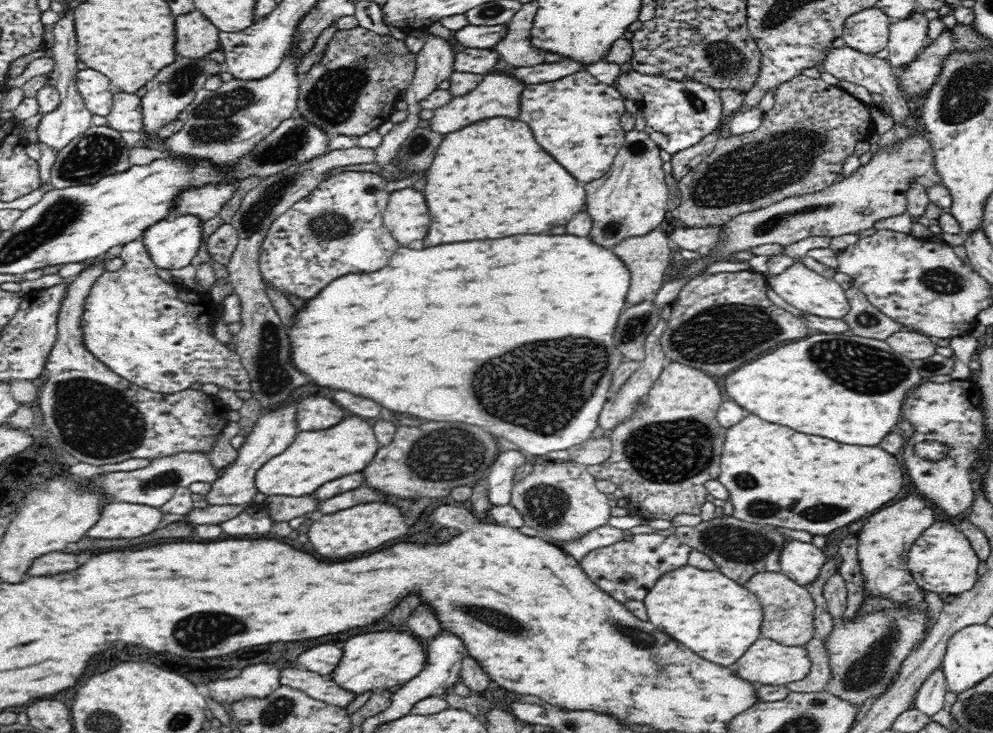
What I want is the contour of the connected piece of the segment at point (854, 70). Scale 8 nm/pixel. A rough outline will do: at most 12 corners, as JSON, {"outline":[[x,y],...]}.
{"outline":[[832,46],[826,73],[882,95],[895,122],[911,101],[886,60]]}

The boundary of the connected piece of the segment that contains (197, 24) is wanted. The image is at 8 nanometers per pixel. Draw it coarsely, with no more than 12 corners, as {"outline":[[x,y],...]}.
{"outline":[[202,13],[176,16],[174,52],[204,60],[220,31]]}

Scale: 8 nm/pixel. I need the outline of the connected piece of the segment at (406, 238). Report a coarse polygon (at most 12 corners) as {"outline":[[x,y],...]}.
{"outline":[[391,192],[384,224],[400,244],[430,226],[424,194]]}

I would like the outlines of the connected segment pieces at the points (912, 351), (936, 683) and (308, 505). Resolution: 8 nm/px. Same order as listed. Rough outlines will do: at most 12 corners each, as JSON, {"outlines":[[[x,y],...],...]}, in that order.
{"outlines":[[[914,331],[896,332],[885,341],[911,361],[936,354],[936,344]],[[936,669],[914,694],[912,707],[931,717],[944,704],[946,682]],[[263,497],[276,523],[319,510],[323,501],[303,497]]]}

